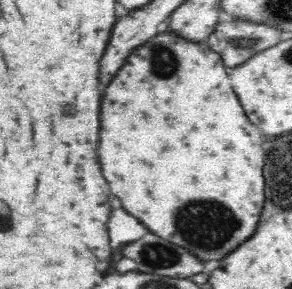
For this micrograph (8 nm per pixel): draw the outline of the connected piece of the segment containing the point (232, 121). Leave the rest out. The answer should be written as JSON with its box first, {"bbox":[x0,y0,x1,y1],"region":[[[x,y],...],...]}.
{"bbox":[99,26,265,259],"region":[[[163,26],[155,35],[143,42],[139,47],[135,47],[121,65],[121,71],[115,73],[111,83],[105,87],[103,101],[101,101],[101,129],[99,129],[99,165],[101,171],[111,185],[111,191],[121,199],[125,211],[129,211],[133,217],[137,217],[141,223],[149,227],[159,237],[165,237],[173,243],[181,243],[183,247],[189,247],[195,255],[203,259],[221,259],[229,251],[233,251],[239,243],[245,241],[255,231],[261,205],[263,205],[263,165],[265,165],[265,153],[263,153],[263,135],[253,125],[245,109],[241,107],[229,79],[228,68],[225,69],[225,62],[219,52],[211,49],[211,46],[203,45],[201,42],[193,42],[187,38],[181,38],[181,34],[173,33],[166,26]]]}

